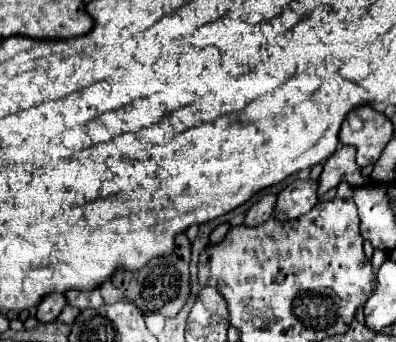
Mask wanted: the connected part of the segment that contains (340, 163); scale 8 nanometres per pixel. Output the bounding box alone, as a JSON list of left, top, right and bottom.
[317,145,365,197]

